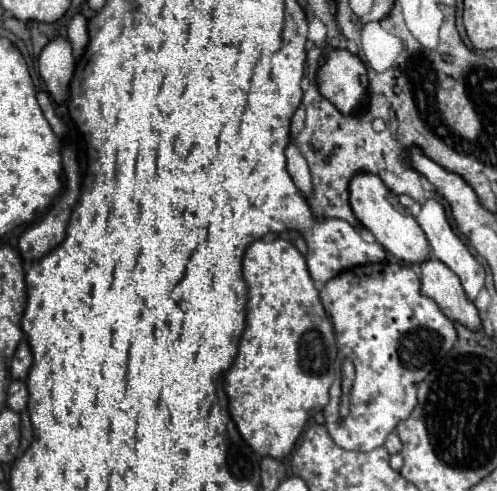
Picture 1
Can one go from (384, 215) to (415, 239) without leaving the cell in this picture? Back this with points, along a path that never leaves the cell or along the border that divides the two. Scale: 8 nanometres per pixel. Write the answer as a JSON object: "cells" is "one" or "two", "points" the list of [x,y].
{"cells":"one","points":[[395,220]]}

